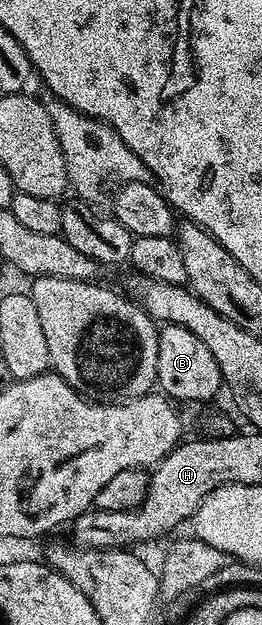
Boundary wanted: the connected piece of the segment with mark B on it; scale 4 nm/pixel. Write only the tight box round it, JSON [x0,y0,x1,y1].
[155,323,223,404]

